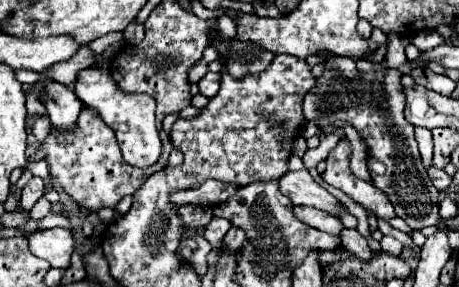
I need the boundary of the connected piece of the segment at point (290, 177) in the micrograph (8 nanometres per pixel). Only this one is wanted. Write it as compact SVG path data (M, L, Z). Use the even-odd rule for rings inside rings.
M307 169L287 171L283 179L279 179L279 189L293 201L293 205L311 205L333 217L339 217L343 227L357 227L357 219L349 213L349 209L321 185L317 185Z

